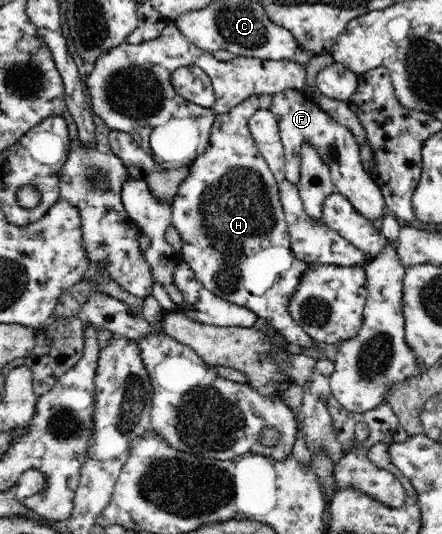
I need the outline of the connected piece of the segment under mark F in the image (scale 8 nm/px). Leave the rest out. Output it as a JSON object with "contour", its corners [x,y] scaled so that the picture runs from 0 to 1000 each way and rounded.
{"contour":[[[647,167],[615,178],[609,208],[620,212],[631,236],[647,301],[645,330],[652,339],[663,345],[676,341],[681,333],[679,279],[688,268],[701,268],[747,313],[760,360],[785,369],[796,386],[839,416],[869,404],[869,365],[839,326],[824,316],[819,298],[814,298],[814,272],[787,238],[760,228],[722,200],[706,182],[695,180],[679,167]]]}

